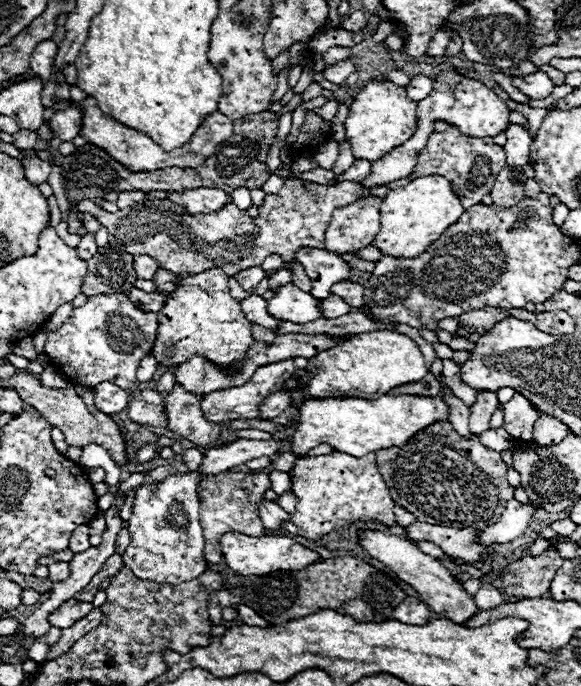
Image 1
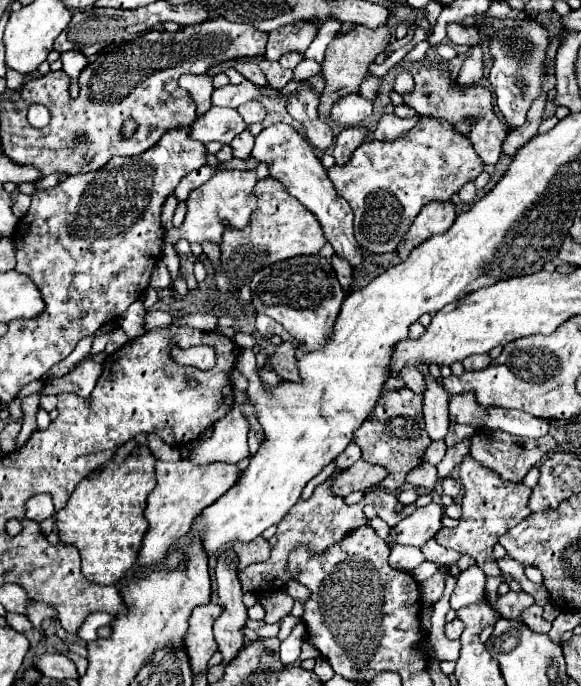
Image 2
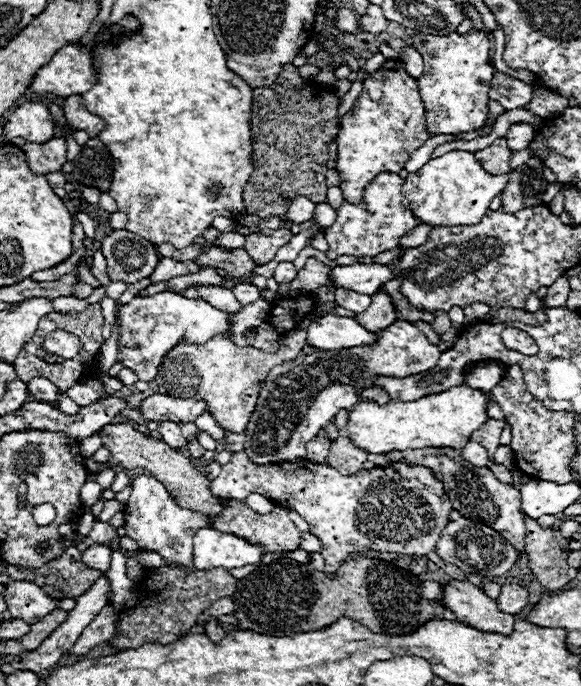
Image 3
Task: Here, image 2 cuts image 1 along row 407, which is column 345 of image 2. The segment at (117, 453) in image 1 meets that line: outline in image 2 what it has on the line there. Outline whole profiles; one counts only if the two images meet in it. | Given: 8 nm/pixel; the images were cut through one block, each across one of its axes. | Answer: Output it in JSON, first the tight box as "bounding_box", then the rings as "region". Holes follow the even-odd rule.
{"bounding_box":[318,24,392,114],"region":[[[356,24],[352,28],[352,32],[344,32],[344,36],[334,36],[334,40],[328,44],[326,48],[326,58],[322,62],[322,72],[326,76],[326,88],[320,96],[320,104],[318,104],[318,112],[320,114],[328,114],[332,104],[352,92],[358,92],[358,86],[362,82],[362,78],[368,74],[368,64],[386,48],[386,44],[390,42],[392,34],[388,26],[380,26],[380,28],[364,28],[360,24]]]}

